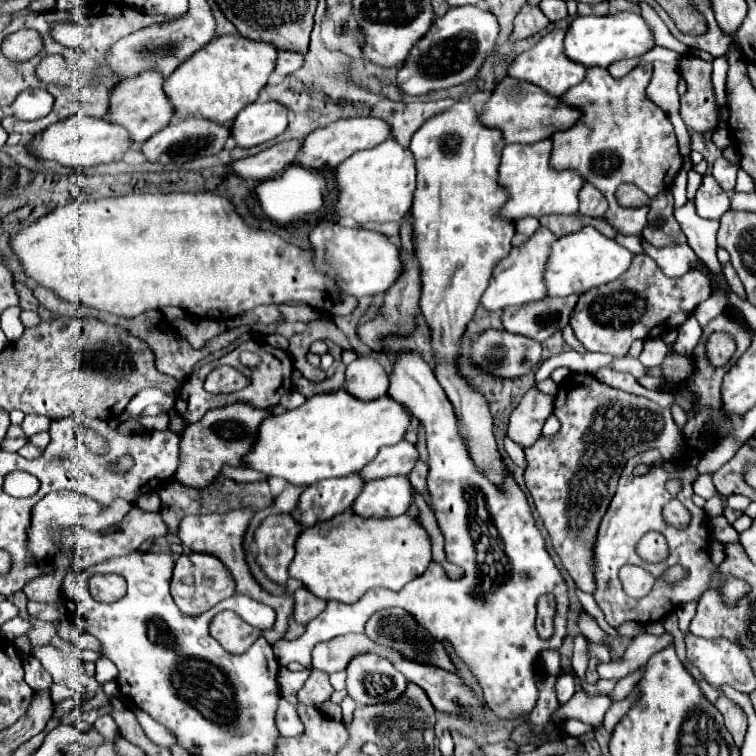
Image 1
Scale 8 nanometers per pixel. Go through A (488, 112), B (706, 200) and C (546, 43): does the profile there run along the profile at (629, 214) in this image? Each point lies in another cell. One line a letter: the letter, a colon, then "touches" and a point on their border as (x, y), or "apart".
A: touches (576, 119)
B: apart
C: touches (576, 85)

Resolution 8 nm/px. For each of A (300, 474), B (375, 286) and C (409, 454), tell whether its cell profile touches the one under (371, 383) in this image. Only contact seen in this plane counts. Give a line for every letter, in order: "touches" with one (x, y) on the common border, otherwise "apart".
A: touches (362, 399)
B: apart
C: apart

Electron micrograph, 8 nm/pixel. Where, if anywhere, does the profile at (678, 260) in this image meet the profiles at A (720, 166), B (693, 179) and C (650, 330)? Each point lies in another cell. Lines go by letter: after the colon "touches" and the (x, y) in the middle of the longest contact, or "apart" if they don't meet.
A: apart
B: apart
C: touches (662, 270)

